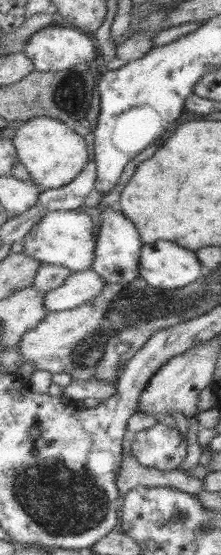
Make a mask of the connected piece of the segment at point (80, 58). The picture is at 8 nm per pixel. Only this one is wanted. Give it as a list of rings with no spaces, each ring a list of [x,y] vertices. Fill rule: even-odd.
[[[59,21],[35,32],[24,46],[24,52],[33,60],[36,70],[59,72],[77,66],[90,66],[99,56],[90,34],[73,27],[64,27]]]

